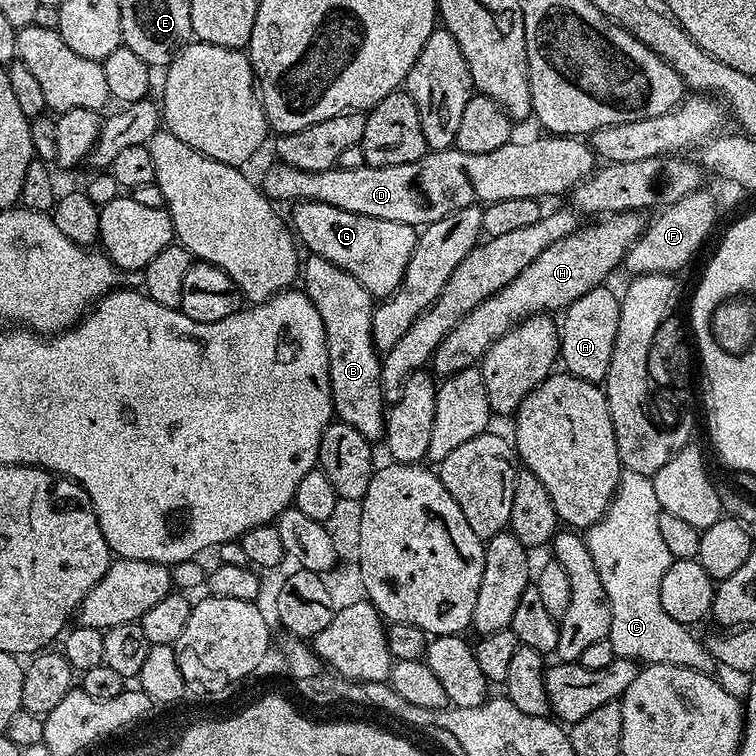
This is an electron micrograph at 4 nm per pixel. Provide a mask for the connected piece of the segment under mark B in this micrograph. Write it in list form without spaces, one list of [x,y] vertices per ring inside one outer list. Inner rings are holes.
[[[309,255],[302,264],[302,290],[314,302],[326,330],[328,369],[332,410],[341,424],[354,426],[358,434],[376,442],[384,435],[386,401],[380,381],[381,353],[372,343],[372,310],[374,297],[342,266],[326,262],[326,258]]]

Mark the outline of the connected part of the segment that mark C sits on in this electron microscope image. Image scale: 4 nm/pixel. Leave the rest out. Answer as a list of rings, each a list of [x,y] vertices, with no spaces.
[[[621,471],[616,493],[612,495],[606,514],[590,529],[586,539],[590,558],[594,558],[594,566],[598,566],[598,578],[602,578],[602,586],[606,586],[606,598],[610,602],[610,630],[608,641],[614,646],[617,657],[622,660],[635,660],[641,665],[673,664],[683,668],[699,668],[708,670],[714,661],[708,655],[708,649],[692,637],[693,629],[682,622],[674,622],[666,610],[662,610],[660,601],[660,583],[662,574],[670,570],[672,555],[658,530],[660,517],[658,494],[654,494],[652,477]]]

